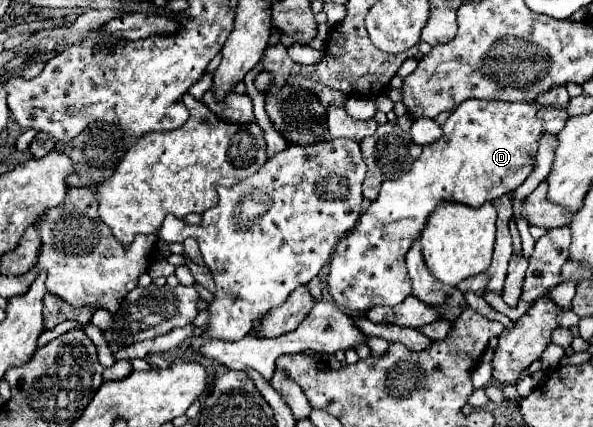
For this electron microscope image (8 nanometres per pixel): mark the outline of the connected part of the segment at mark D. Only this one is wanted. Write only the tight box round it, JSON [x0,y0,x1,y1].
[328,98,542,312]

